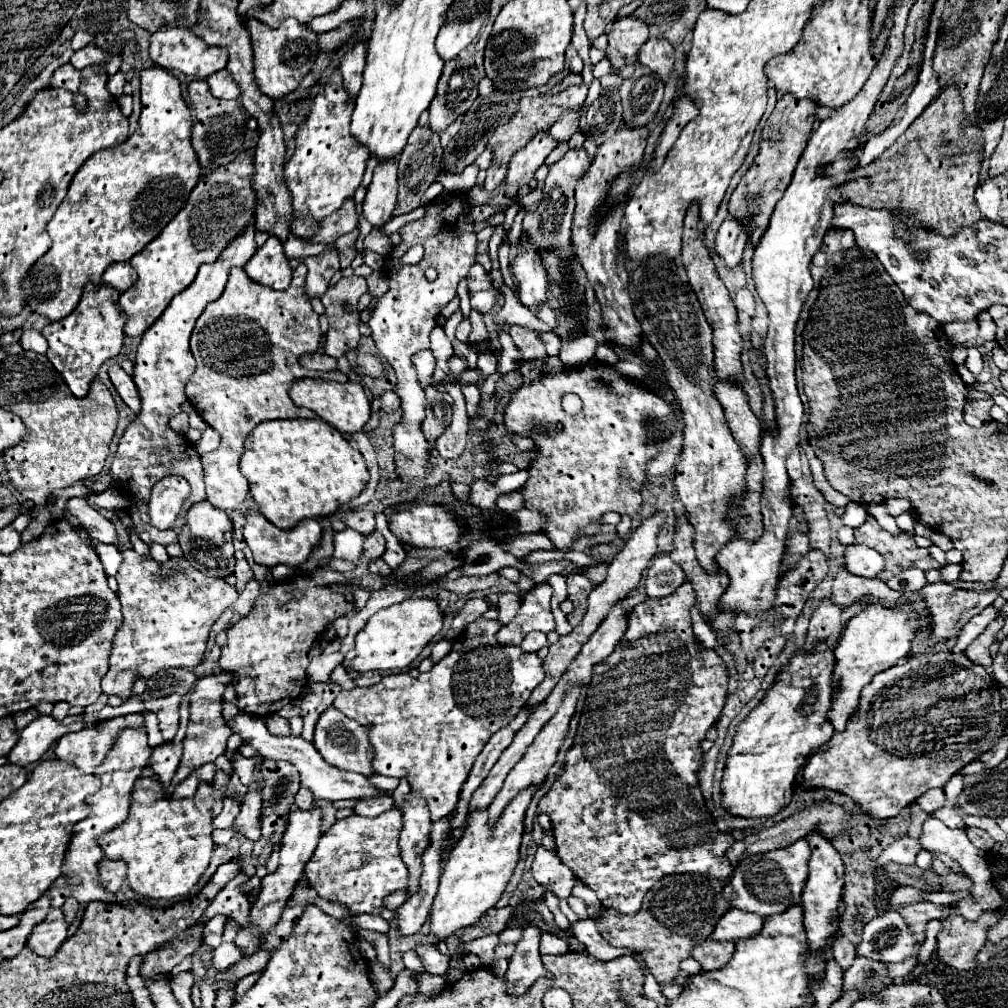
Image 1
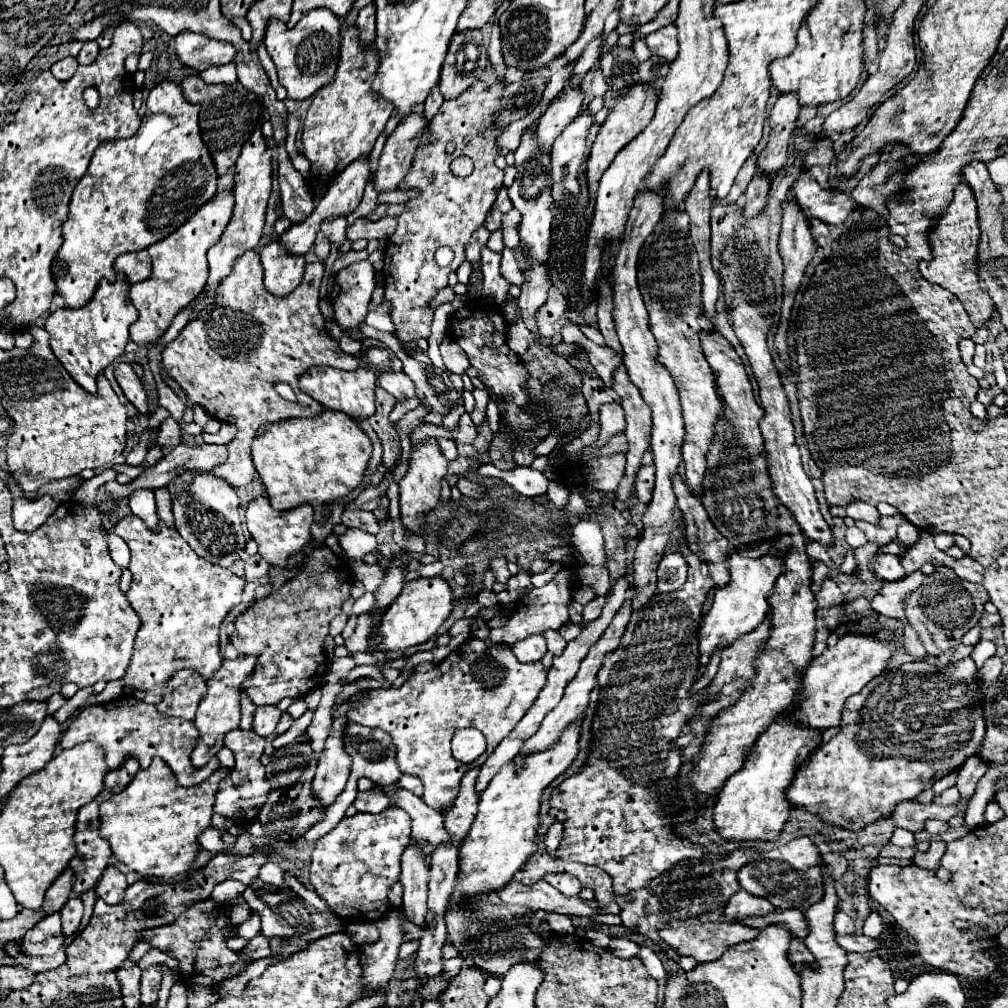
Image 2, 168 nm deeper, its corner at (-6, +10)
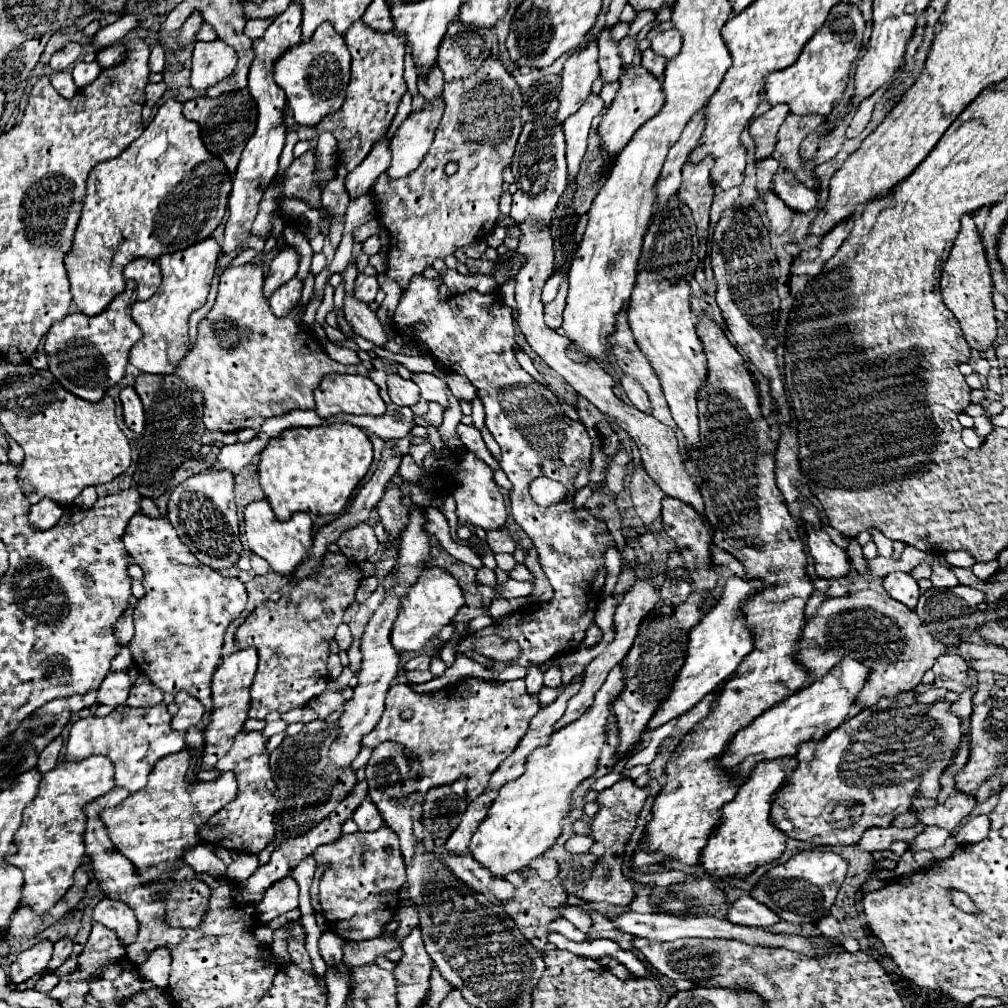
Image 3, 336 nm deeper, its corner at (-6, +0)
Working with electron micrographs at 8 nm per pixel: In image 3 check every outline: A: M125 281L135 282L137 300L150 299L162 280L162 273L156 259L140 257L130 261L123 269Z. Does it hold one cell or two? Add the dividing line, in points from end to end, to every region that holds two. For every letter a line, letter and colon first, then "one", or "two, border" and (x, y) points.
A: one

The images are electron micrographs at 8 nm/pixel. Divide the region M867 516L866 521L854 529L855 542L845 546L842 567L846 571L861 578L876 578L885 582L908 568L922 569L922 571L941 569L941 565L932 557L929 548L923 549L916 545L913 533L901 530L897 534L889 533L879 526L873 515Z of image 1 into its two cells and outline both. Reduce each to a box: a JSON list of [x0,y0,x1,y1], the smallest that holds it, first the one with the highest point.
[[854,515,941,582],[842,543,885,578]]

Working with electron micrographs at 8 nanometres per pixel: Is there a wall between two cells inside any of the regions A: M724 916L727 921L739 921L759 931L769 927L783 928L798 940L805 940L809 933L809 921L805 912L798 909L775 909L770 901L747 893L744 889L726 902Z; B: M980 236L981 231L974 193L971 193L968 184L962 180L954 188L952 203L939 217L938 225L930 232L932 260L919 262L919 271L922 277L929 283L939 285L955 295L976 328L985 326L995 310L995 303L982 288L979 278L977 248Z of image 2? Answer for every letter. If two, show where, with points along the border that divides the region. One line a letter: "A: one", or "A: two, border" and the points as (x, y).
A: two, border (775, 909), (767, 913), (744, 916), (739, 920)
B: one

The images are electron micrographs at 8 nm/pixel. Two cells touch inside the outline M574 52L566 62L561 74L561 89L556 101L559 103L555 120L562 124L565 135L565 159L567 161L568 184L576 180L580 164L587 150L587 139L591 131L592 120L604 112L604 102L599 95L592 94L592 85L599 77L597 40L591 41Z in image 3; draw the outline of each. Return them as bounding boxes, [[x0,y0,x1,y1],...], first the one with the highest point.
[[555,40,599,124],[564,95,604,184]]

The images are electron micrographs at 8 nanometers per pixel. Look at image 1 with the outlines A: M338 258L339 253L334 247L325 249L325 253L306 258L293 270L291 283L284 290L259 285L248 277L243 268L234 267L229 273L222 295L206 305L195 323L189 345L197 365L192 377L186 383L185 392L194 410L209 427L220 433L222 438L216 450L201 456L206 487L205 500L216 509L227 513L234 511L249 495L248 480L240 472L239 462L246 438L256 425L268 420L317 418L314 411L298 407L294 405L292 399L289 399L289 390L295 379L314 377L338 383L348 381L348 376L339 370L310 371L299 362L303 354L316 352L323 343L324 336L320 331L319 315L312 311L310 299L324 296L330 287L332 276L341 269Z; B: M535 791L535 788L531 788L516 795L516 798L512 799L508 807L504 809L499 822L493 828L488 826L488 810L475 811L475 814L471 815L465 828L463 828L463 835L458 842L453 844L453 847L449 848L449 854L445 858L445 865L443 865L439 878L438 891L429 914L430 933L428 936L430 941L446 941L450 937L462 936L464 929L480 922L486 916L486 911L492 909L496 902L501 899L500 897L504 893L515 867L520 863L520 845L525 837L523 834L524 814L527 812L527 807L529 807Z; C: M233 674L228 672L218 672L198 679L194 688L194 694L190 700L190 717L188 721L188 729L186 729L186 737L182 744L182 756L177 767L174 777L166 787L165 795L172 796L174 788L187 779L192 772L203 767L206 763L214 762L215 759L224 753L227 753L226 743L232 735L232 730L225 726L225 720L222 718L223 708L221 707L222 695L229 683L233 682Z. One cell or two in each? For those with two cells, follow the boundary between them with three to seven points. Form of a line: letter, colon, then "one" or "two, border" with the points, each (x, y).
A: two, border (304, 262), (306, 267), (304, 293), (309, 299)
B: one
C: one

